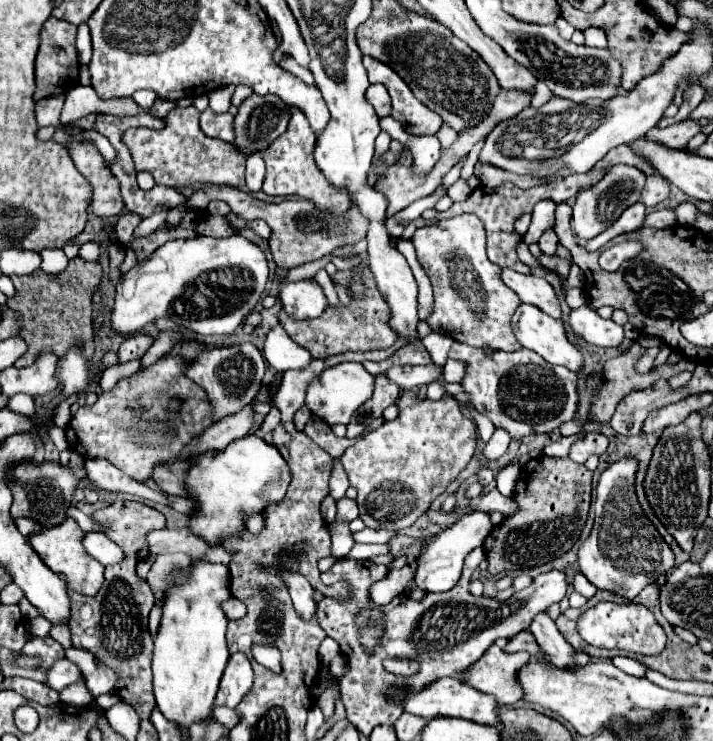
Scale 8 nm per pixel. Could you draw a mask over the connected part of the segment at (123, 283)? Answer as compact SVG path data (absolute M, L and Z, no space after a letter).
M202 235L174 239L122 275L116 285L112 329L132 335L142 331L146 323L166 317L198 335L234 333L262 299L266 283L268 261L262 249L240 235L228 239Z

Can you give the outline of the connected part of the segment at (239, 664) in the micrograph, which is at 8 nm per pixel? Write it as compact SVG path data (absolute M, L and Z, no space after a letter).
M234 653L222 675L220 689L216 695L216 705L236 707L250 687L252 687L252 665L246 655Z

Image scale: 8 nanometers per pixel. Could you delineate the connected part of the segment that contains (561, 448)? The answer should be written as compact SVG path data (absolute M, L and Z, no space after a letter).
M580 431L580 433L572 435L572 437L560 437L558 441L554 441L554 443L550 443L550 445L544 447L544 455L548 455L548 457L568 457L570 445L572 445L574 441L578 441L582 435L586 435L586 433Z

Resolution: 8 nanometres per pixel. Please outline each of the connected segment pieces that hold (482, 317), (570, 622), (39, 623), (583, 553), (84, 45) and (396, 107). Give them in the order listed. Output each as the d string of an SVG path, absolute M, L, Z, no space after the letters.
M458 215L420 227L412 243L416 257L434 287L434 313L428 325L472 347L518 351L522 345L512 331L512 315L522 303L500 279L500 267L486 257L486 229L476 215Z
M594 595L592 599L588 599L588 603L586 603L584 607L580 607L580 609L568 607L568 609L556 619L558 631L564 635L564 639L566 639L576 651L582 651L582 653L586 653L586 655L590 655L590 657L606 657L606 655L600 655L600 651L598 651L598 655L596 655L596 647L592 647L592 645L588 645L586 641L582 641L582 637L576 633L576 619L578 619L586 609L590 609L592 605L596 605L596 595Z
M36 617L30 621L30 633L34 633L36 637L46 637L50 629L52 629L52 625L48 625L48 621L44 621L44 617Z
M636 461L612 463L600 477L596 489L596 523L590 537L578 551L580 573L602 591L634 599L646 585L654 583L674 567L674 553L644 517L634 493Z
M88 25L78 27L76 51L78 51L78 61L82 65L88 65L90 59L92 59L92 43L90 43L90 29L88 29Z
M364 57L364 67L368 71L370 83L382 83L388 89L392 97L392 117L402 123L406 133L432 135L440 129L442 117L438 117L432 109L418 101L394 69L372 57Z

